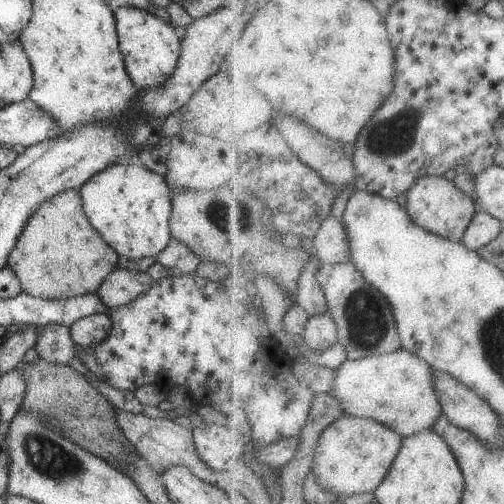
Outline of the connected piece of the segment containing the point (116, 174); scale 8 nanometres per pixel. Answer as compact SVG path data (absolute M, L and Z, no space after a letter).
M111 164L87 180L79 193L86 218L118 256L128 260L155 257L173 238L169 227L172 190L165 177L147 168Z

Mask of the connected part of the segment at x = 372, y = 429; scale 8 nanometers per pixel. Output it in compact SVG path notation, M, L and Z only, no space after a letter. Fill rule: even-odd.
M345 414L323 432L316 450L314 472L326 490L339 495L376 492L390 474L404 443L405 437L387 424Z

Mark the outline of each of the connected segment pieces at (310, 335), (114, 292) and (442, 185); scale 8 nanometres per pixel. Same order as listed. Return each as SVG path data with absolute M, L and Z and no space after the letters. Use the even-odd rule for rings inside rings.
M332 312L314 316L306 328L306 345L316 352L326 352L340 341L339 326Z
M117 267L100 284L97 295L108 308L120 308L146 294L153 281L148 272Z
M444 176L422 177L416 186L408 193L407 208L413 219L424 228L462 243L474 217L479 213L480 206L477 200L458 188L455 181L450 181Z

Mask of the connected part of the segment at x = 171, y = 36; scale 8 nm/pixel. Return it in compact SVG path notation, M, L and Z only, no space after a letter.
M120 6L113 9L118 34L119 49L124 59L124 66L135 89L156 88L166 82L176 68L181 50L181 33L162 18L134 6Z

